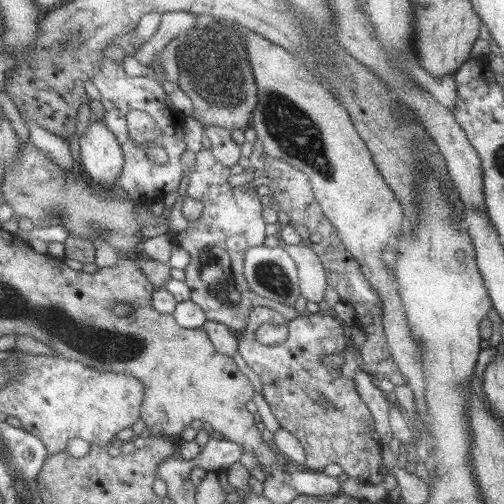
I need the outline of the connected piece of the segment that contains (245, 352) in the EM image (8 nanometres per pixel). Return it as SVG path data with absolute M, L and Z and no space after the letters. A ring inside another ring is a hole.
M256 306L250 308L246 325L244 326L244 329L241 331L241 336L238 339L237 351L240 354L240 357L246 363L246 365L252 370L253 378L255 380L258 380L258 382L260 383L262 387L260 394L268 404L270 412L277 420L279 428L287 430L287 432L293 434L293 436L295 436L295 439L299 442L299 445L303 448L303 451L305 452L304 464L307 467L307 469L309 469L309 471L323 473L323 469L325 468L325 466L334 463L335 465L339 465L339 467L341 467L341 470L343 470L343 476L346 477L347 475L349 479L352 479L357 483L369 483L371 485L377 485L383 481L383 478L385 478L386 470L383 468L383 464L381 464L381 443L376 434L376 431L374 430L374 420L372 419L370 410L366 407L366 404L360 399L358 392L355 390L354 382L351 379L343 376L340 368L338 369L332 367L331 365L328 365L325 361L322 361L320 359L322 358L322 356L332 356L332 354L340 354L340 352L342 352L348 345L350 345L347 334L348 330L344 327L342 321L339 320L331 312L299 314L294 319L287 321L284 319L284 316L279 311L273 310L272 307L267 308L262 306ZM267 321L272 322L273 324L285 323L286 327L288 328L288 336L286 337L285 342L275 346L265 346L263 344L259 344L255 340L254 330L257 328L257 326Z

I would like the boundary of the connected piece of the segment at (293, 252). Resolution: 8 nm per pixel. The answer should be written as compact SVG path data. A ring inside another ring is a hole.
M301 243L281 246L295 263L300 295L316 304L323 300L328 284L323 265L313 249Z

